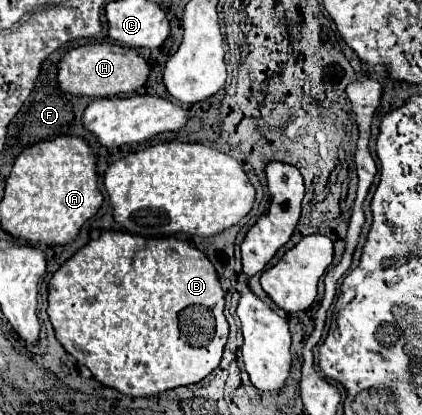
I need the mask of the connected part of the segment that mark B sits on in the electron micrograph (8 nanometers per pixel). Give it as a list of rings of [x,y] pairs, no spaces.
[[[107,230],[103,232],[97,240],[91,240],[89,244],[85,244],[81,250],[77,250],[51,278],[49,282],[49,320],[55,328],[55,336],[57,340],[63,344],[63,348],[81,364],[87,366],[91,370],[91,374],[95,376],[97,382],[101,382],[103,386],[109,386],[121,394],[127,396],[155,396],[161,394],[165,390],[177,388],[177,386],[189,386],[195,382],[201,382],[205,376],[209,376],[221,362],[223,356],[223,348],[229,336],[229,324],[223,316],[223,306],[225,306],[225,294],[221,290],[217,272],[213,268],[213,264],[209,262],[209,258],[199,252],[195,246],[191,246],[185,240],[179,240],[175,236],[169,238],[153,238],[147,240],[143,236],[133,236],[121,230]]]

